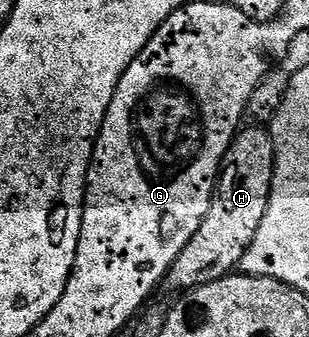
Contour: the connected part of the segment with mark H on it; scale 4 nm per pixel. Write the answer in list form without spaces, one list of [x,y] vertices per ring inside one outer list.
[[[253,126],[257,128],[242,127],[233,138],[228,152],[225,154],[225,161],[221,164],[221,174],[217,177],[217,187],[213,193],[213,201],[209,203],[207,214],[195,230],[191,242],[183,246],[179,258],[169,268],[167,284],[180,290],[198,288],[200,284],[215,282],[219,278],[230,275],[240,265],[243,254],[255,242],[255,234],[259,234],[259,222],[263,222],[263,214],[267,214],[269,205],[269,195],[273,189],[273,157],[275,149],[273,147],[273,137],[264,127]]]

